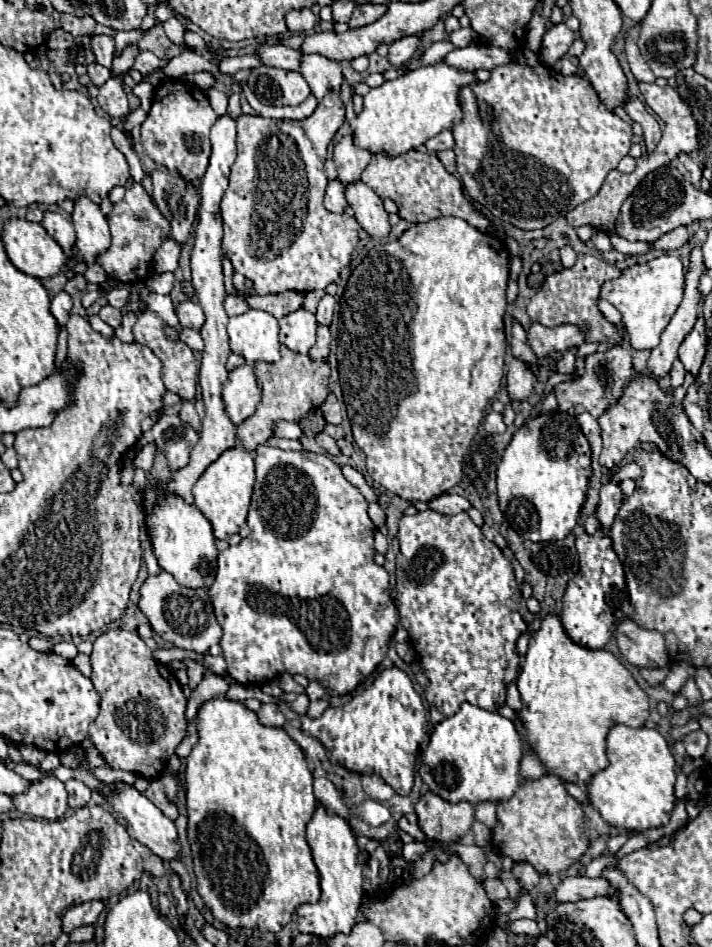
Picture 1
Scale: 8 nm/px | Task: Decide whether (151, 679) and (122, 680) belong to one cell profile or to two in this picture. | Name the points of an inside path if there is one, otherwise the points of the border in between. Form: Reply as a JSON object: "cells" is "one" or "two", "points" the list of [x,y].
{"cells":"one","points":[[137,680]]}

